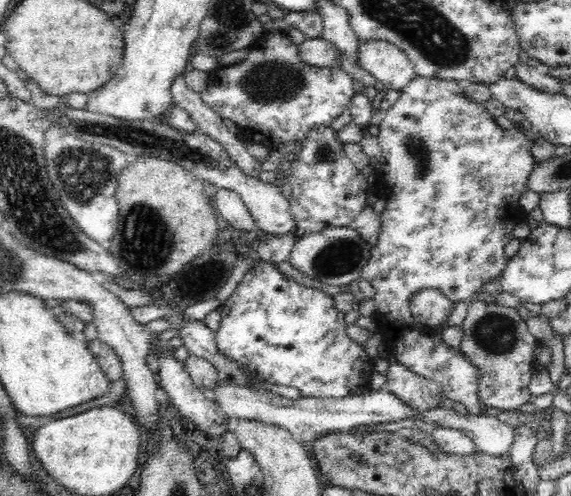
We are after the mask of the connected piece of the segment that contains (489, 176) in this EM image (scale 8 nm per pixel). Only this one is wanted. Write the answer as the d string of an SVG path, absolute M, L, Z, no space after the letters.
M418 77L401 89L400 99L387 111L381 112L382 121L379 125L378 142L381 146L382 158L380 158L380 168L377 170L378 181L380 182L381 194L386 198L386 205L381 213L381 231L376 244L371 250L371 259L362 269L360 278L367 280L373 286L374 303L377 310L375 314L380 314L380 318L391 322L400 322L399 330L407 328L417 328L412 311L410 310L410 300L416 290L426 288L437 288L446 295L446 298L456 303L463 301L466 305L475 302L477 294L484 291L484 284L488 280L498 280L502 276L502 270L506 268L506 252L504 246L513 240L512 230L520 219L525 217L525 212L518 203L522 194L527 191L526 184L528 178L534 171L535 161L531 154L532 141L526 138L523 133L510 132L496 123L495 116L488 112L484 104L471 100L457 81L448 81L440 78Z

